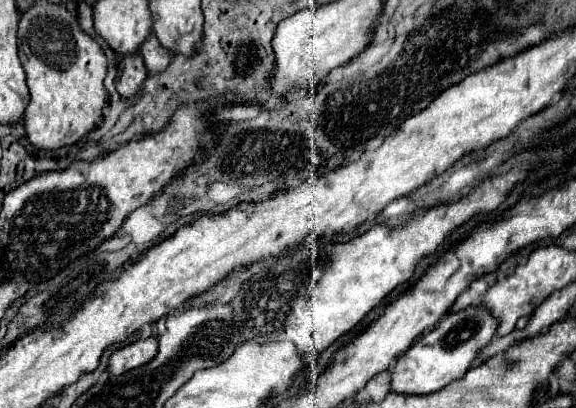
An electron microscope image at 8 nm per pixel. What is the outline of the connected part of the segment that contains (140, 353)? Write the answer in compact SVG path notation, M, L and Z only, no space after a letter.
M156 337L140 339L136 343L120 347L116 351L112 351L112 355L108 359L108 373L122 375L130 369L136 369L136 367L148 363L156 353L158 353L158 339Z

